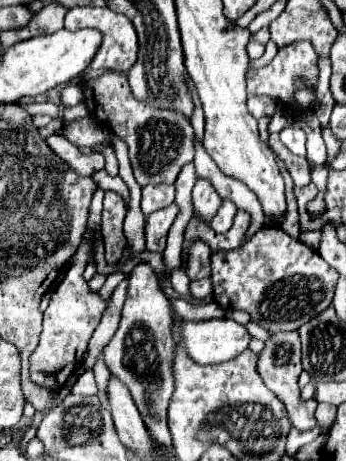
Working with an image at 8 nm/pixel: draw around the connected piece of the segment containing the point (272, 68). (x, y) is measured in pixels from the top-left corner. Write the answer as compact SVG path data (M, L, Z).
M296 41L292 45L286 45L282 49L278 49L278 55L272 59L272 63L268 63L266 67L260 69L248 69L246 73L246 81L248 81L248 93L250 95L268 95L280 103L284 103L288 109L298 111L292 105L292 95L296 93L294 81L300 77L308 83L310 89L314 89L316 81L318 81L318 65L316 65L316 53L312 49L312 45L308 41Z

